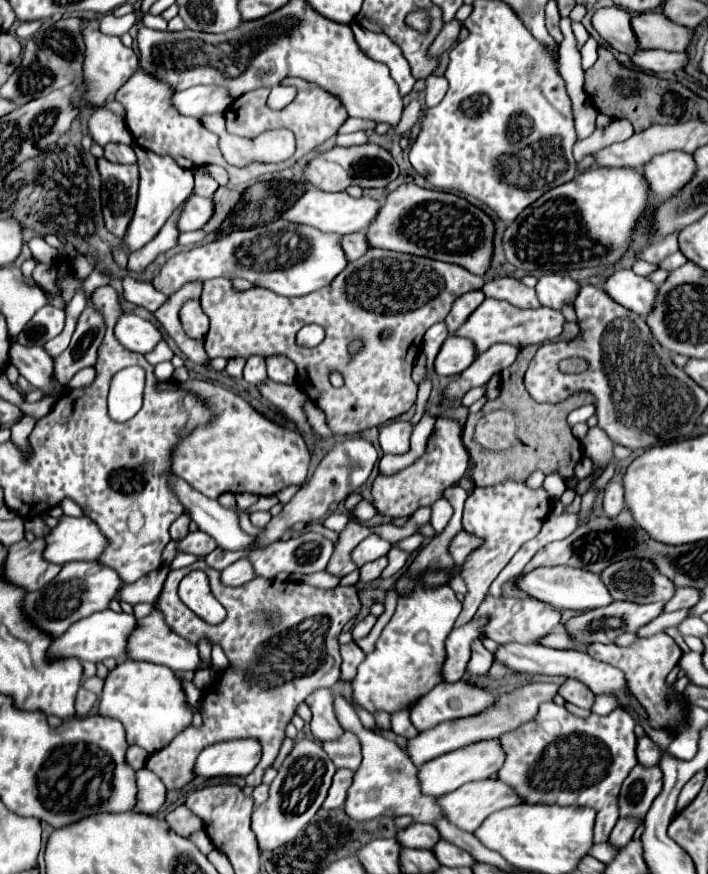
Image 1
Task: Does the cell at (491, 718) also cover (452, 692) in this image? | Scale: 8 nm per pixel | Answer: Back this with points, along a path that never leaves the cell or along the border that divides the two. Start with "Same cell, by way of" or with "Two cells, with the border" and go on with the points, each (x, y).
Two cells, with the border (458, 720), (460, 717), (472, 716), (473, 714), (483, 712), (484, 709), (493, 705), (493, 702), (496, 702), (497, 699)

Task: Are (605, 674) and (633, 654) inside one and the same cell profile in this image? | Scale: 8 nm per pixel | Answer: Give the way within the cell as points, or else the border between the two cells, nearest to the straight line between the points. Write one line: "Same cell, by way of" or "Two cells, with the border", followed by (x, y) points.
Two cells, with the border (585, 650), (590, 657), (608, 663), (608, 665), (623, 671), (627, 686)

